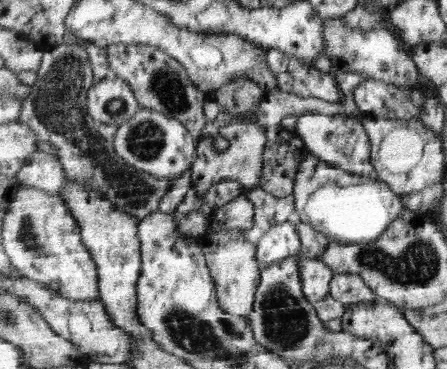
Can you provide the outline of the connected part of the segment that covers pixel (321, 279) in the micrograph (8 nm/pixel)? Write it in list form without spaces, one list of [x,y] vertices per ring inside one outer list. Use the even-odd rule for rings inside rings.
[[[301,257],[301,274],[303,289],[308,292],[307,300],[311,304],[323,301],[331,294],[331,283],[334,281],[334,270],[323,263],[323,260]]]

